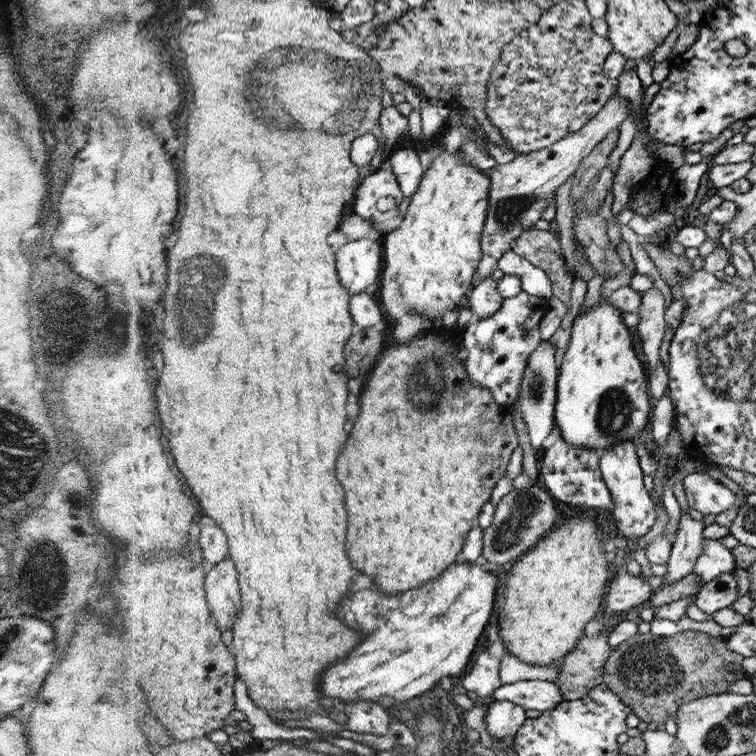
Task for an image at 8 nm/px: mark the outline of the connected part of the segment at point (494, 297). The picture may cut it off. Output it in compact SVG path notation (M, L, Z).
M492 277L482 278L468 296L468 307L475 317L486 318L500 310L504 299L499 292L499 281L496 282Z

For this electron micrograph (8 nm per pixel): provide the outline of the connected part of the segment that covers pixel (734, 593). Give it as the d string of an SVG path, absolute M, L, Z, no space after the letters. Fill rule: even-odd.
M734 573L721 574L712 583L700 588L696 606L708 614L714 614L721 608L728 608L738 600L737 577Z

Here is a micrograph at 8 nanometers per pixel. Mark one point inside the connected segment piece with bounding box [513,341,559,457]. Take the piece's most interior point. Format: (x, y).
(539, 394)

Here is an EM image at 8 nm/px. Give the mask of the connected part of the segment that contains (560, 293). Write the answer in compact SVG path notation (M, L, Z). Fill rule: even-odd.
M528 228L516 239L513 251L538 268L542 268L552 282L554 298L559 298L570 306L570 291L574 276L566 273L557 233L550 230Z

